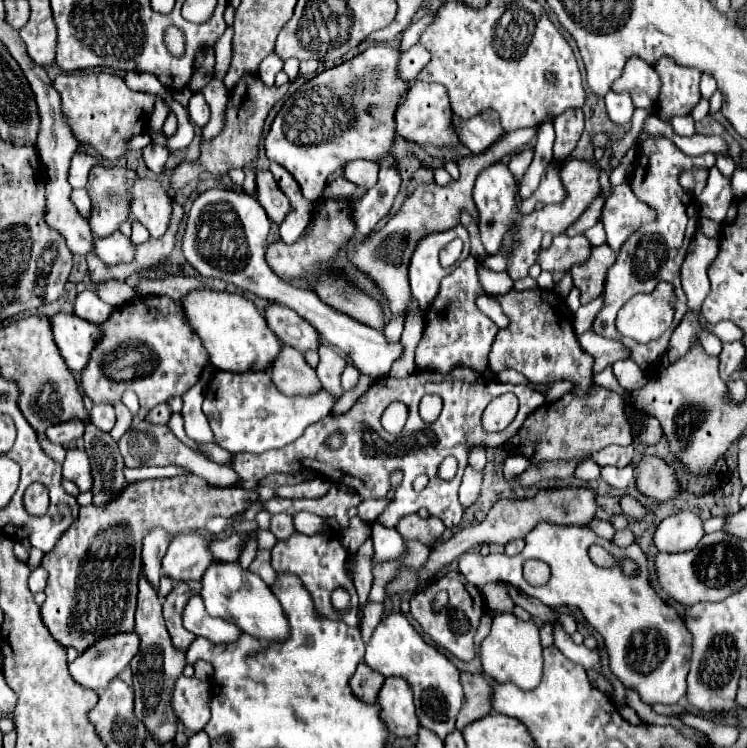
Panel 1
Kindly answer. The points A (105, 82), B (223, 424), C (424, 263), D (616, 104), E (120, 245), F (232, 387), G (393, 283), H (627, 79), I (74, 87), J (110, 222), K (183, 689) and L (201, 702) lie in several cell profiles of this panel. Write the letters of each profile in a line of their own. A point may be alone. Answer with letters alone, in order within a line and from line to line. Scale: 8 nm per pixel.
A I
B F
C
D
E
G
H
J
K L

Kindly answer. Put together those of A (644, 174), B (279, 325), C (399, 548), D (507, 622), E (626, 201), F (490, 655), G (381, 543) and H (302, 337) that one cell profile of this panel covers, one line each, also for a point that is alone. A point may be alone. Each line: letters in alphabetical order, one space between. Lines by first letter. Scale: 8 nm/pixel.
A
B H
C G
D F
E

